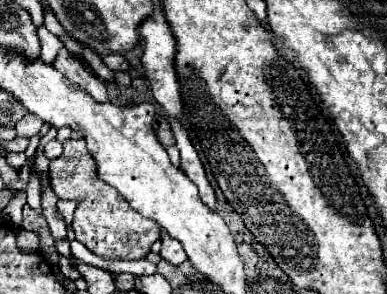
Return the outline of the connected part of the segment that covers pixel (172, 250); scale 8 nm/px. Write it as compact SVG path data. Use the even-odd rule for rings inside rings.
M162 236L160 256L162 256L168 264L172 264L172 266L180 266L180 264L186 260L186 254L184 254L184 248L180 246L180 242L176 242L176 240L170 238L170 236Z

